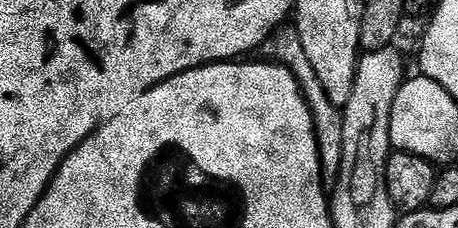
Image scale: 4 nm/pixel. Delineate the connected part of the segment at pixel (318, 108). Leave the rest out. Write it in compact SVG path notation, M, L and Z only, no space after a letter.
M285 24L264 43L262 54L265 59L271 60L284 66L298 80L300 91L304 93L304 98L308 102L308 107L314 120L316 129L316 143L320 153L320 167L322 168L322 180L325 191L332 192L338 184L340 169L342 168L342 128L344 111L341 107L326 96L326 91L322 89L322 80L318 80L318 75L314 72L314 67L310 64L310 59L306 57L306 52L302 49L302 40L298 32L291 25Z

